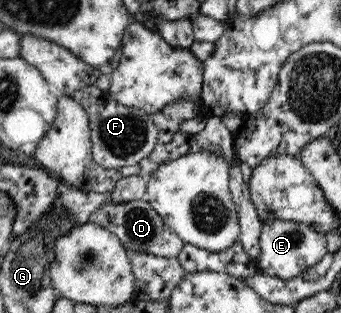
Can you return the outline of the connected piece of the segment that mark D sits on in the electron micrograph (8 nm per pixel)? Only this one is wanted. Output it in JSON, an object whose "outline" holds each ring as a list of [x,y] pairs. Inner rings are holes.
{"outline":[[[129,201],[123,204],[101,205],[89,219],[93,224],[110,230],[121,242],[127,251],[157,255],[157,257],[177,258],[183,249],[185,241],[164,223],[160,214],[151,204],[144,201]]]}

